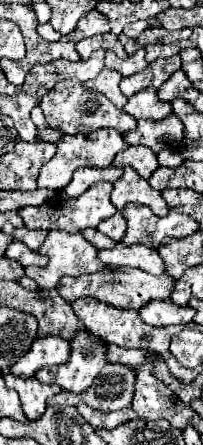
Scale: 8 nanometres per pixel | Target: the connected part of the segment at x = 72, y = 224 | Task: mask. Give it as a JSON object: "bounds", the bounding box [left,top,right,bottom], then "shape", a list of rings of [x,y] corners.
{"bounds":[19,183,117,233],"shape":[[[95,183],[93,187],[89,187],[79,197],[73,197],[73,199],[67,199],[67,201],[51,199],[51,201],[47,201],[47,205],[23,207],[23,209],[19,209],[19,215],[21,215],[27,229],[45,229],[45,231],[59,229],[59,231],[67,231],[67,233],[79,233],[87,227],[97,227],[99,221],[109,219],[111,215],[117,213],[115,205],[109,201],[111,191],[113,191],[111,183]]]}

